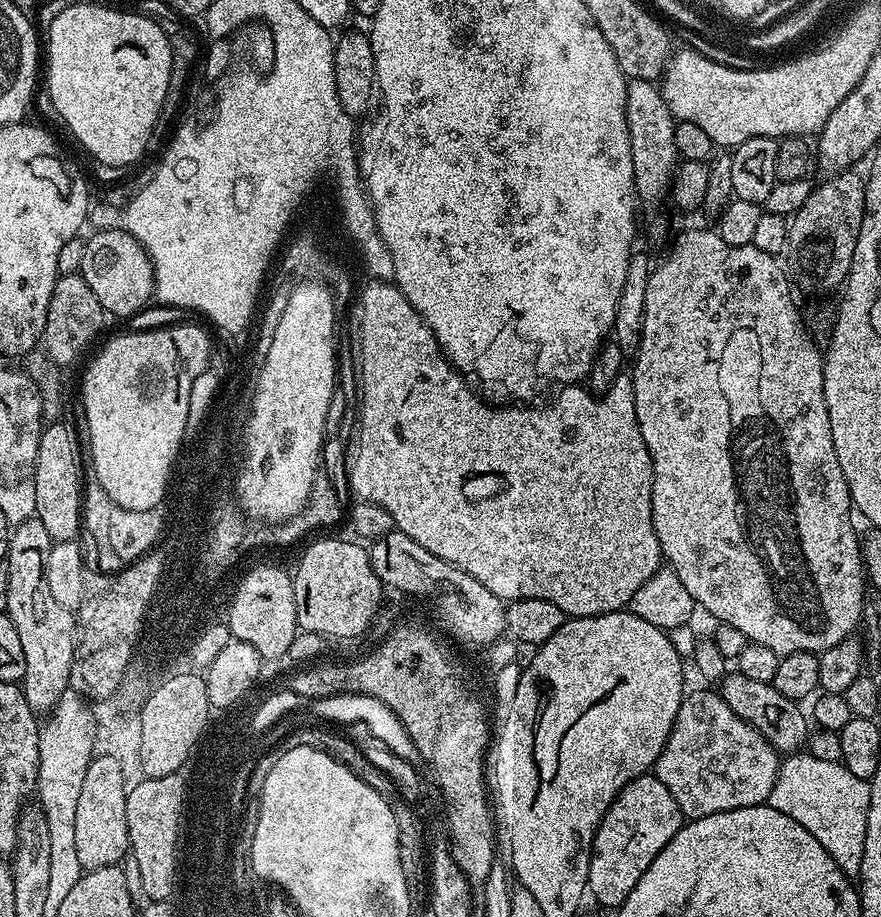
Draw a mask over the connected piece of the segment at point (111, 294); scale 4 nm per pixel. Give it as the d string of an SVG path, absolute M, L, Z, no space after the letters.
M121 228L96 230L87 237L86 254L82 254L79 275L84 277L86 286L94 290L94 298L105 313L116 316L132 316L144 303L153 299L156 279L152 269L152 259L132 235Z

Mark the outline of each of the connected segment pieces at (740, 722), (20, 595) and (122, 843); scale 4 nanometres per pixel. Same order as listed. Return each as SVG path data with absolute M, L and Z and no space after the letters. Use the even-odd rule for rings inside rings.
M689 691L678 718L674 718L670 738L656 759L654 775L670 790L683 816L695 818L767 802L781 759L781 753L754 726L726 706L719 691Z
M36 516L15 525L8 538L8 581L4 584L3 607L18 629L18 639L26 654L22 687L26 702L30 702L32 711L37 714L51 713L62 694L69 691L70 666L76 649L76 616L66 610L66 606L58 606L46 578L46 562L53 543L46 526L42 526Z
M97 755L86 770L82 794L78 797L78 818L74 818L74 843L78 845L81 869L119 865L129 855L126 826L128 788L124 784L123 766L119 759Z

